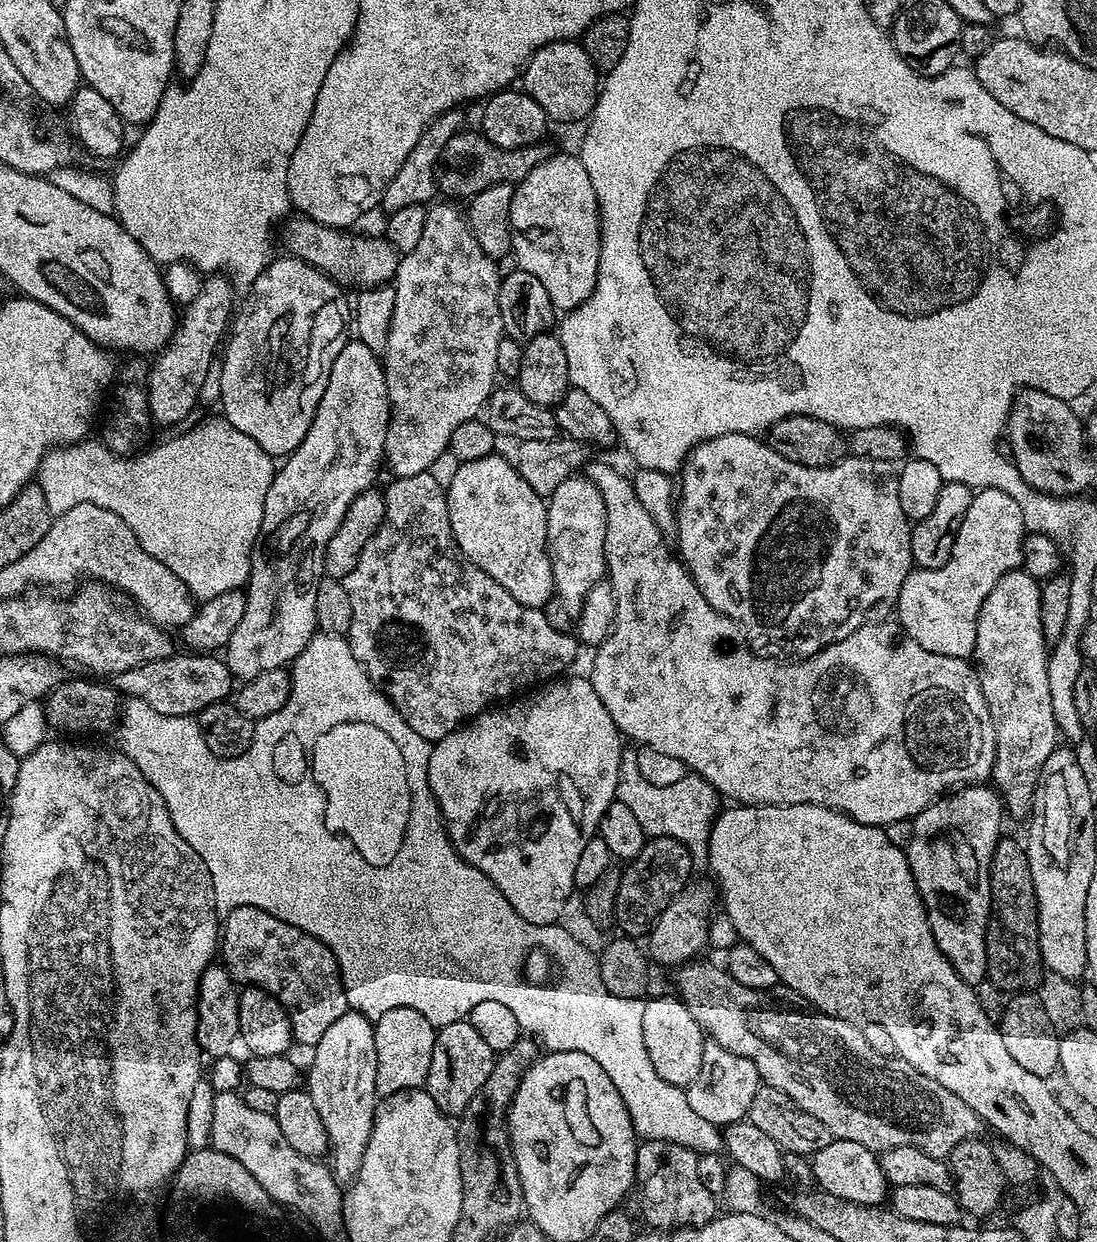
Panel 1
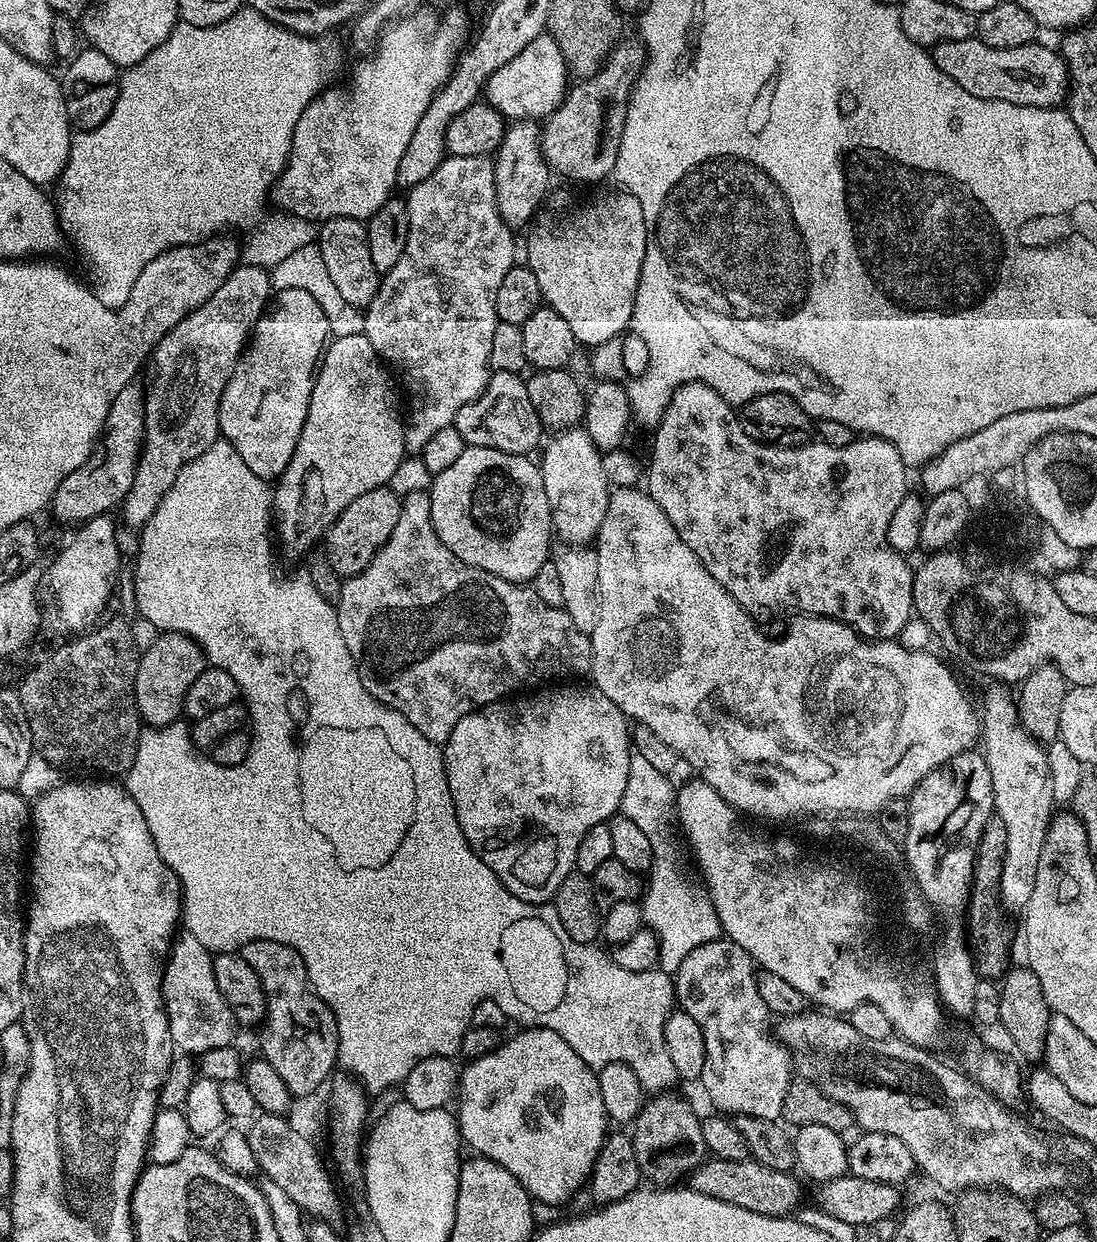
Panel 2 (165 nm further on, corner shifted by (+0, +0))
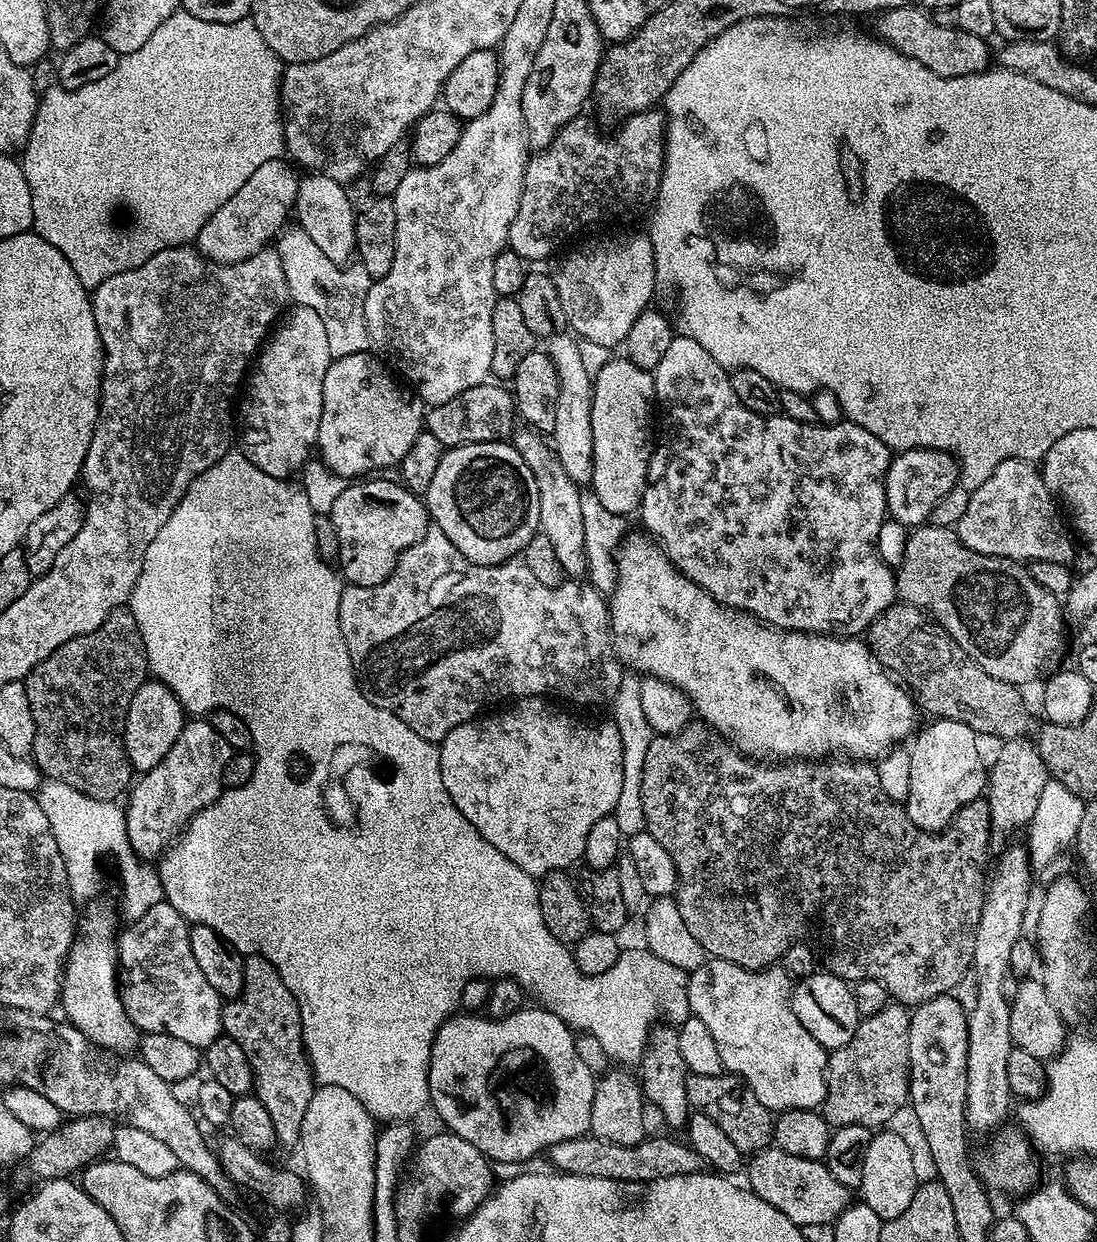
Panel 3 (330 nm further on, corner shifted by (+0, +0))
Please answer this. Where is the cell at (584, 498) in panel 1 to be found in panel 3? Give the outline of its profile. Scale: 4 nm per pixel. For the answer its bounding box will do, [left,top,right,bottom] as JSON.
[546,334,594,486]

